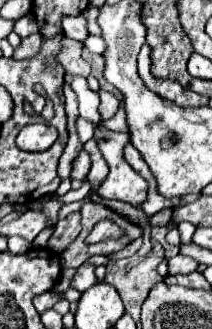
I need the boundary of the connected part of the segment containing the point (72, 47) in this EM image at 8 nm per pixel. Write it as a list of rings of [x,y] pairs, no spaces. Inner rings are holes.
[[[64,37],[62,39],[62,51],[60,51],[60,63],[64,65],[68,75],[84,75],[88,77],[92,71],[92,65],[82,59],[82,47],[78,41]]]

